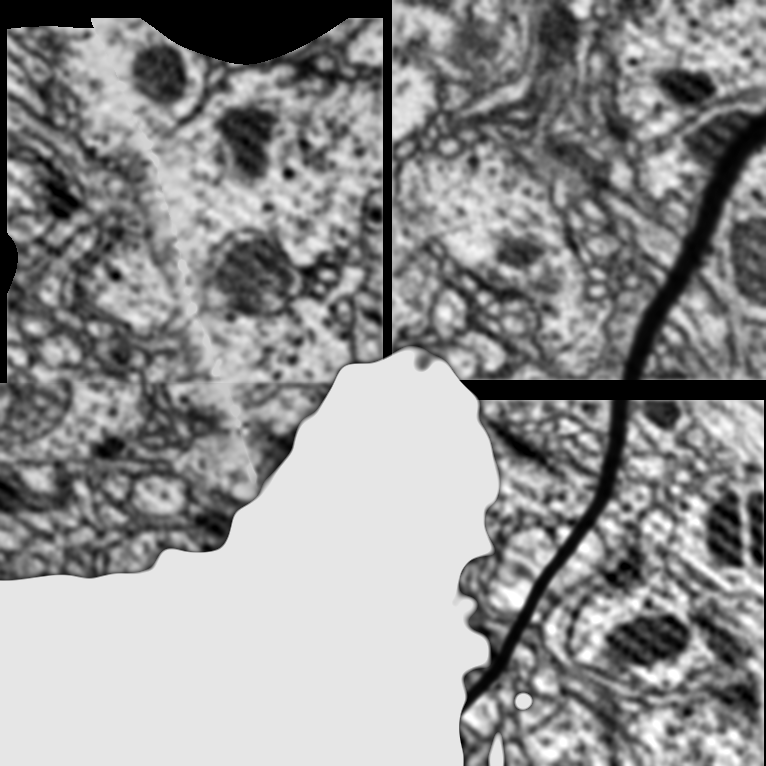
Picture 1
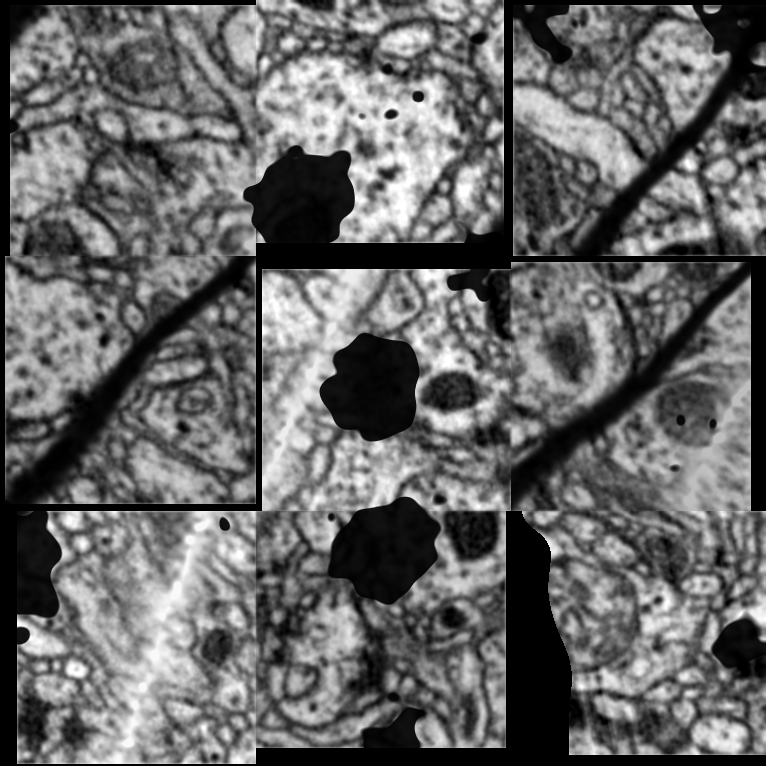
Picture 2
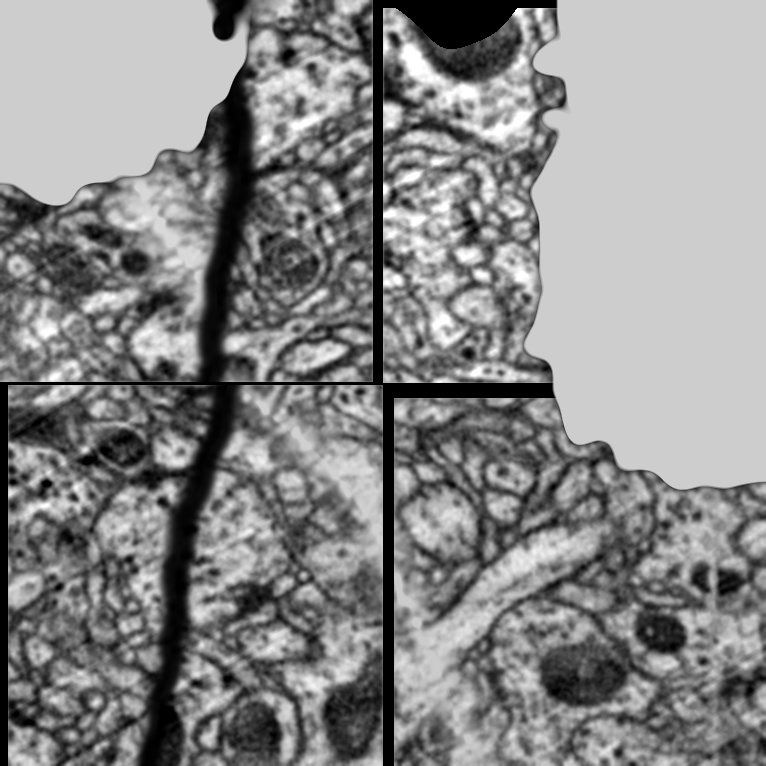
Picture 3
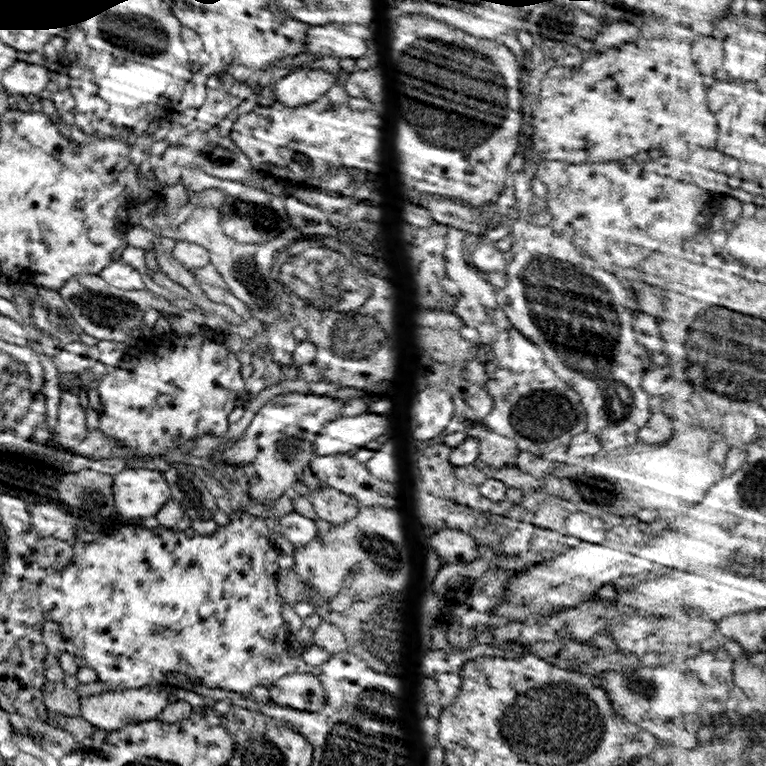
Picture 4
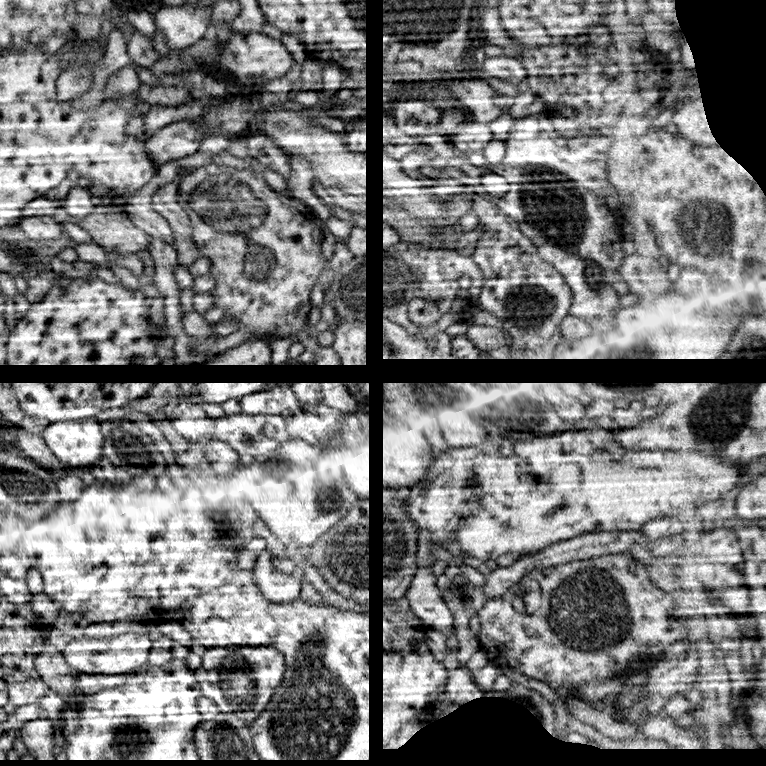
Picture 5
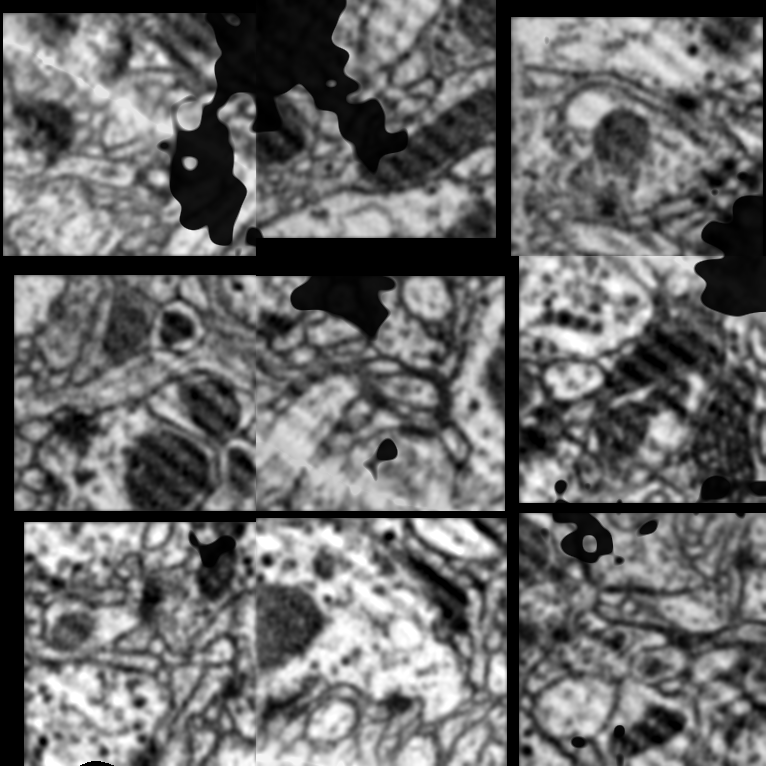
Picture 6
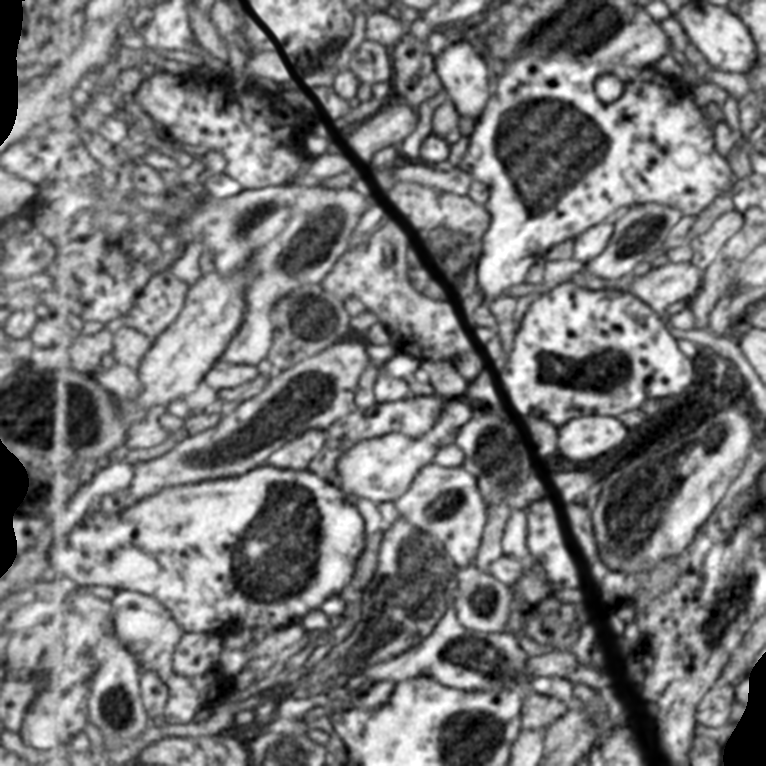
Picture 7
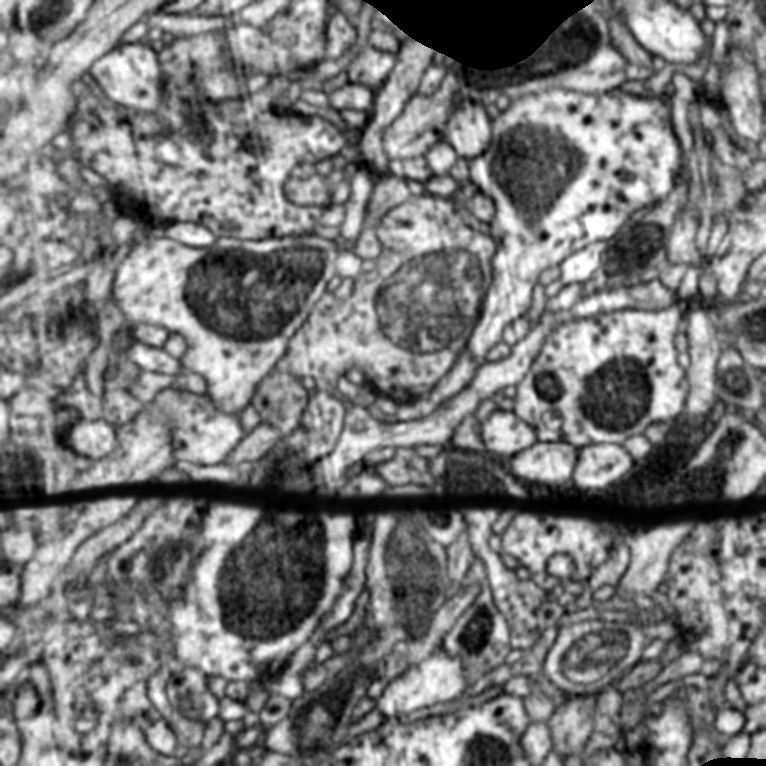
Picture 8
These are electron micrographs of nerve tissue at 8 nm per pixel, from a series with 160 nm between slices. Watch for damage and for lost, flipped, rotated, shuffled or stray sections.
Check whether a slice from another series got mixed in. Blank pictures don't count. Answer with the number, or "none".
none

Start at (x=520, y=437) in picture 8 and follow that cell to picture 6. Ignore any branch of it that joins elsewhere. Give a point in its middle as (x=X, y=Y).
(x=704, y=612)

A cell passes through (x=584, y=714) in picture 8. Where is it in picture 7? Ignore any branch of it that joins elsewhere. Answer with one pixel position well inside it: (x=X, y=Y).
(x=567, y=741)

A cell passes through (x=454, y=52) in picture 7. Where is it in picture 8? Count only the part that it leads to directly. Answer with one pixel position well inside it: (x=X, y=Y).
(x=469, y=132)

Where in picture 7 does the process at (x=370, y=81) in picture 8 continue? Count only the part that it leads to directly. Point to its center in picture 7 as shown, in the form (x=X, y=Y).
(x=387, y=31)

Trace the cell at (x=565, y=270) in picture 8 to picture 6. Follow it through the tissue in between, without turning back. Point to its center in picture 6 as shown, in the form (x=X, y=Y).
(x=335, y=718)

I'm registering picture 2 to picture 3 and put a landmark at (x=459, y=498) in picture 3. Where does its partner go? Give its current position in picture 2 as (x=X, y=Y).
(x=277, y=275)

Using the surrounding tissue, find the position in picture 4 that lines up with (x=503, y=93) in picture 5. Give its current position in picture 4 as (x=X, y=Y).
(x=538, y=202)

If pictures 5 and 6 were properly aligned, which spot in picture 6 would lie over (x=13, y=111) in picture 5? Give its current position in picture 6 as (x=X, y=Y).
(x=346, y=591)

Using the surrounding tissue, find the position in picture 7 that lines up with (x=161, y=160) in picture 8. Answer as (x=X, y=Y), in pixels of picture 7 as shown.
(x=192, y=106)

